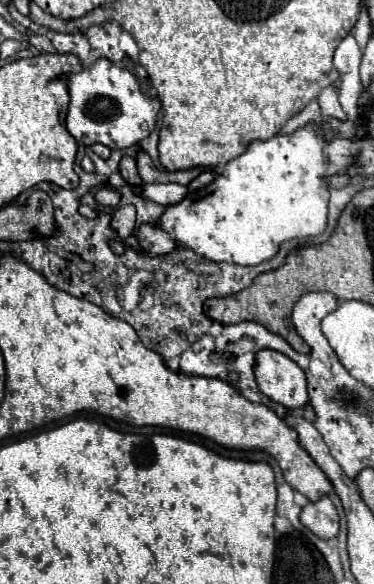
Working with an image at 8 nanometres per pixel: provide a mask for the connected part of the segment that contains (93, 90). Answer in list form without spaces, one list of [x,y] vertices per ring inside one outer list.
[[[100,58],[90,68],[66,76],[70,106],[66,116],[66,128],[84,146],[104,144],[110,150],[126,150],[144,138],[156,126],[156,116],[160,112],[160,102],[146,98],[140,92],[140,84],[126,68],[116,66],[114,62]]]

